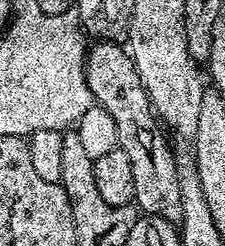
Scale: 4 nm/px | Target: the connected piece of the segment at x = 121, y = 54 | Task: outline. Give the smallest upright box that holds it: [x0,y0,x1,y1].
[85,40,183,224]

